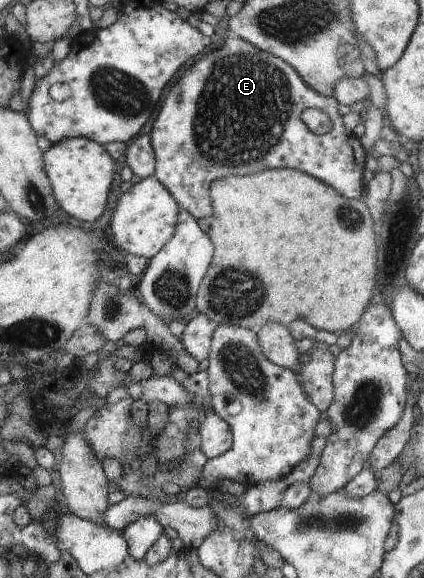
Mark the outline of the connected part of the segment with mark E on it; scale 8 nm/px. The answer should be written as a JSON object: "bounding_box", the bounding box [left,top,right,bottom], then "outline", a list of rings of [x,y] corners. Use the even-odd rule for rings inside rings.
{"bounding_box":[150,35,366,220],"outline":[[[233,35],[225,40],[219,50],[213,50],[191,64],[179,81],[171,86],[153,123],[150,138],[156,159],[154,176],[175,198],[179,207],[197,220],[213,216],[210,188],[214,181],[256,174],[263,170],[293,168],[325,182],[345,198],[363,199],[366,153],[360,140],[345,128],[338,101],[334,96],[323,96],[313,90],[281,58]],[[308,108],[322,110],[329,116],[333,123],[330,132],[316,136],[307,129],[300,116]]]}

